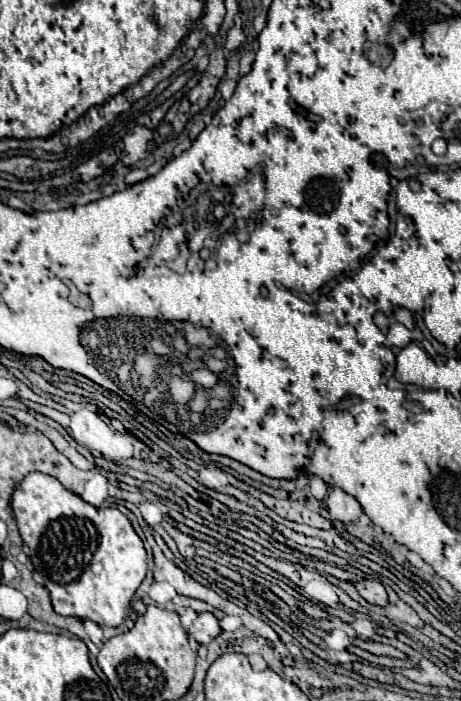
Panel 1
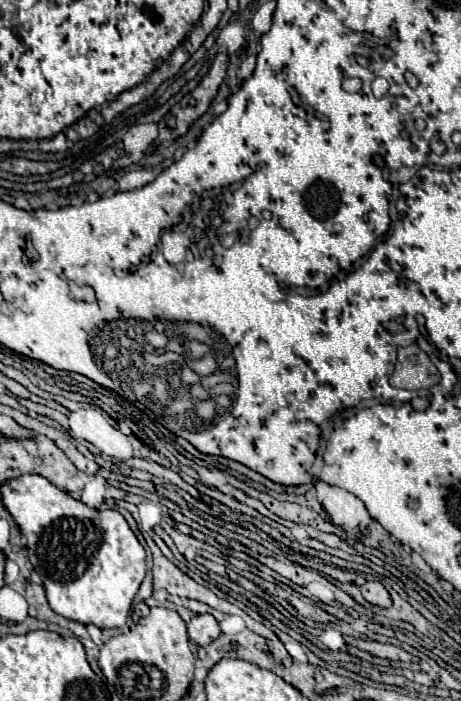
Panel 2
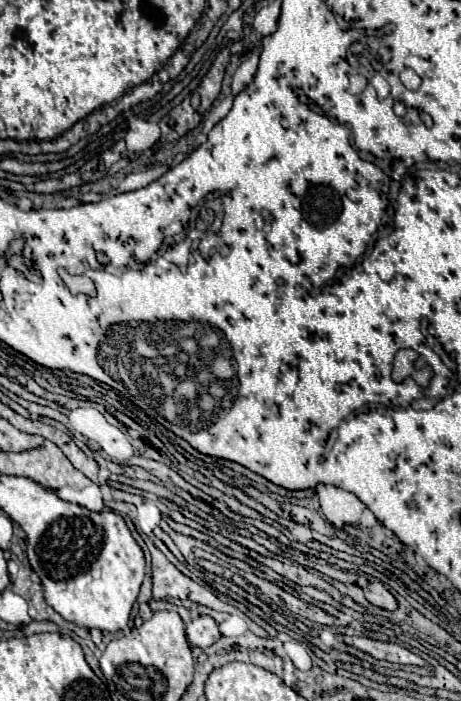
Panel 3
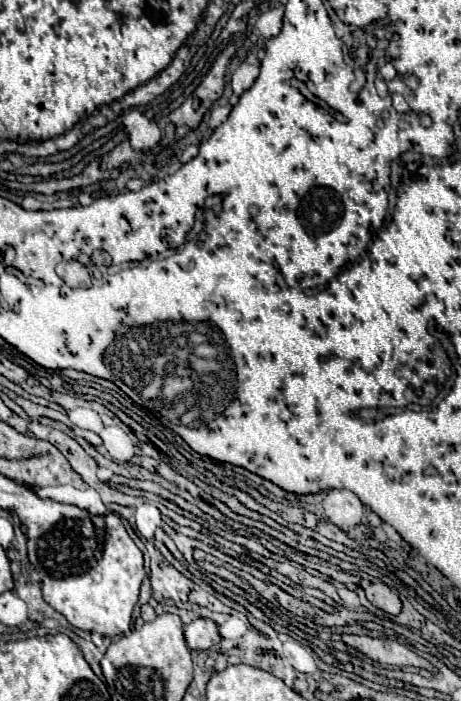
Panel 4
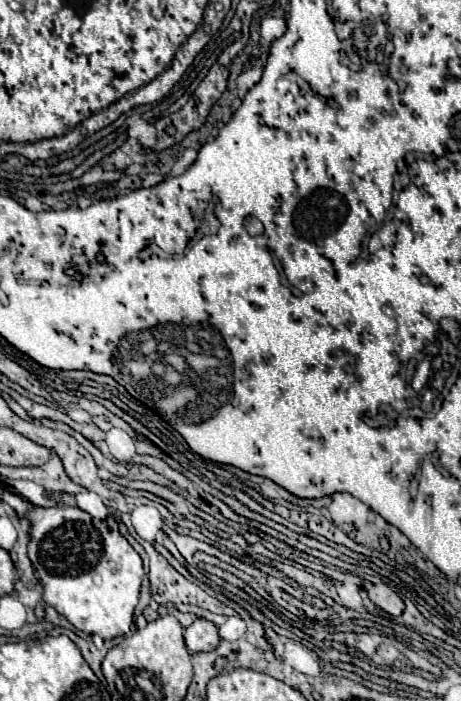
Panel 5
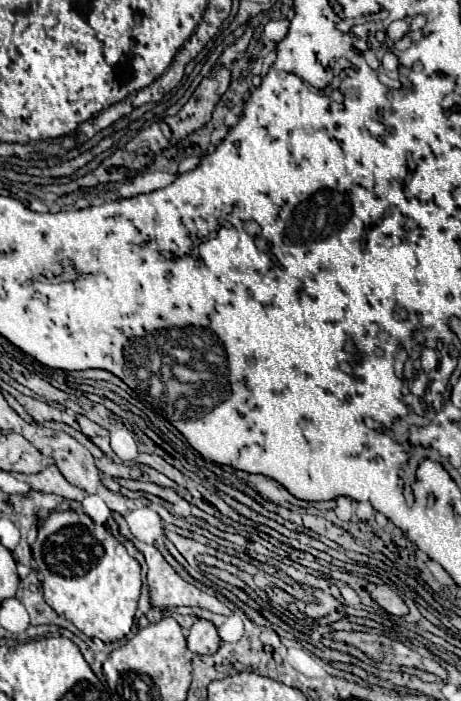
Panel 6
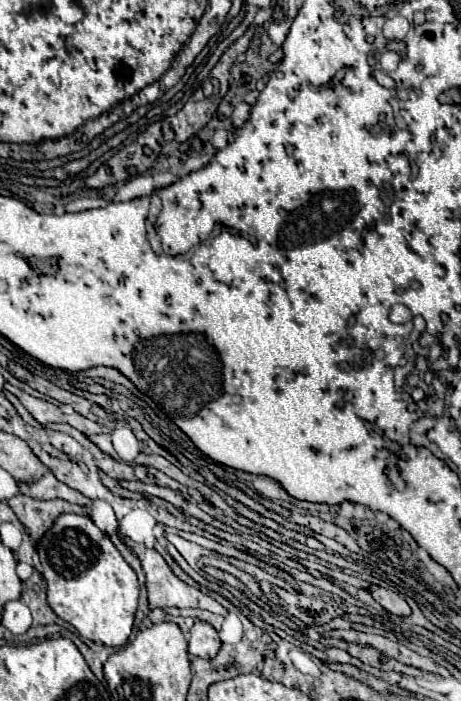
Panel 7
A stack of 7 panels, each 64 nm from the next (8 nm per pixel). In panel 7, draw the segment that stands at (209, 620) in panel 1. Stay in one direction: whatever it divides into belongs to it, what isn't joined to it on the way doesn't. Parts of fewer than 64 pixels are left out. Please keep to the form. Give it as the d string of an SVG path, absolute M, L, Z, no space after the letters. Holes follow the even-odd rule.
M196 620L196 624L190 630L190 638L188 638L188 652L200 658L214 658L220 646L222 642L214 626L210 626L208 622Z

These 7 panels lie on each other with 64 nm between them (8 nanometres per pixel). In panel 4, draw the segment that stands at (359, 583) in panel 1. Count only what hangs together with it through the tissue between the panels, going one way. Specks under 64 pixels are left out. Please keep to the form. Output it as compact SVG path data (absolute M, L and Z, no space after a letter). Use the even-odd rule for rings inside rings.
M360 580L360 586L366 592L366 598L380 610L388 614L398 614L402 608L400 598L382 582L382 580Z

